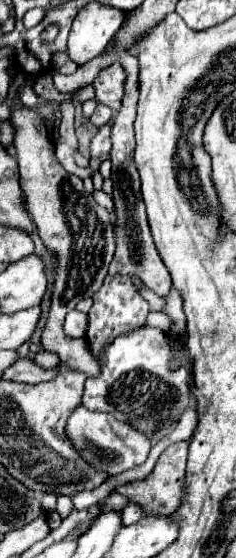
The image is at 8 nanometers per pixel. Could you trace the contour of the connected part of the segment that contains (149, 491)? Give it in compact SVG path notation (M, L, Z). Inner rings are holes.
M175 442L169 448L163 450L163 454L159 456L153 472L137 482L127 482L115 488L115 492L123 494L129 498L129 502L137 504L143 508L145 516L165 516L171 514L177 504L181 502L181 494L183 494L183 480L185 480L185 462L187 462L187 442Z

